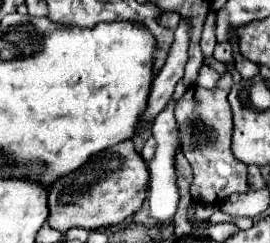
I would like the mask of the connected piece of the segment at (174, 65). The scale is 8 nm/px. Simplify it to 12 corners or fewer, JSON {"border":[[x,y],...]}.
{"border":[[179,21],[169,57],[153,81],[141,123],[153,121],[183,79],[189,21]]}

